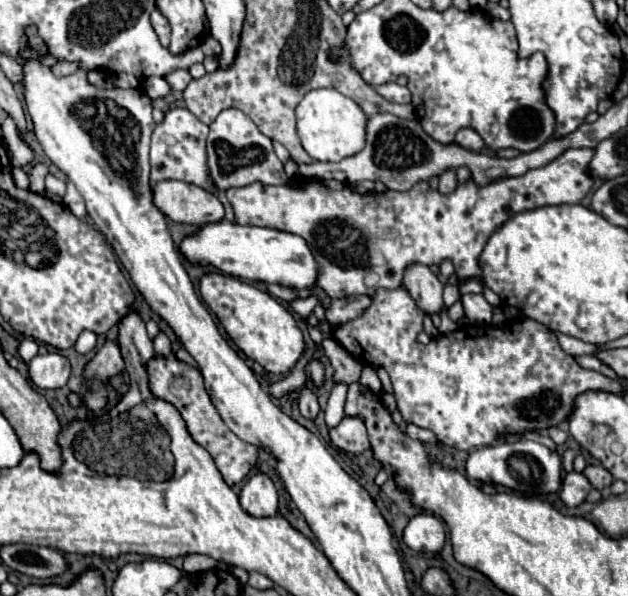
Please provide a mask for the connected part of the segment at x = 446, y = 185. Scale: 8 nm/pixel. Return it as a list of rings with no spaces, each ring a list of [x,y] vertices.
[[[446,170],[446,174],[440,174],[440,184],[438,184],[438,190],[440,192],[452,192],[456,188],[458,180],[456,180],[456,170]]]

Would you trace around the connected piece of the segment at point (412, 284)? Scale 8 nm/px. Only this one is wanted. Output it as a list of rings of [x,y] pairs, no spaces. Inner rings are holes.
[[[410,264],[404,272],[402,284],[426,314],[434,314],[444,308],[442,284],[428,266]]]

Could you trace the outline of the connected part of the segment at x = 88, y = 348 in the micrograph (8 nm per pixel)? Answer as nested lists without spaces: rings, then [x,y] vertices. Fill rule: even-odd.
[[[84,330],[80,336],[78,336],[78,340],[76,340],[76,344],[74,344],[75,350],[78,350],[80,354],[86,354],[92,351],[92,348],[95,348],[97,344],[97,335],[94,332],[90,332],[90,330]]]

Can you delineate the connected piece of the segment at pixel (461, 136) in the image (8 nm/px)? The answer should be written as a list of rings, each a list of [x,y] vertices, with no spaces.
[[[472,128],[460,130],[460,132],[456,134],[456,140],[454,140],[454,142],[456,142],[458,146],[462,146],[462,148],[466,148],[466,150],[474,150],[474,152],[478,152],[478,150],[484,148],[482,138],[480,138]]]

